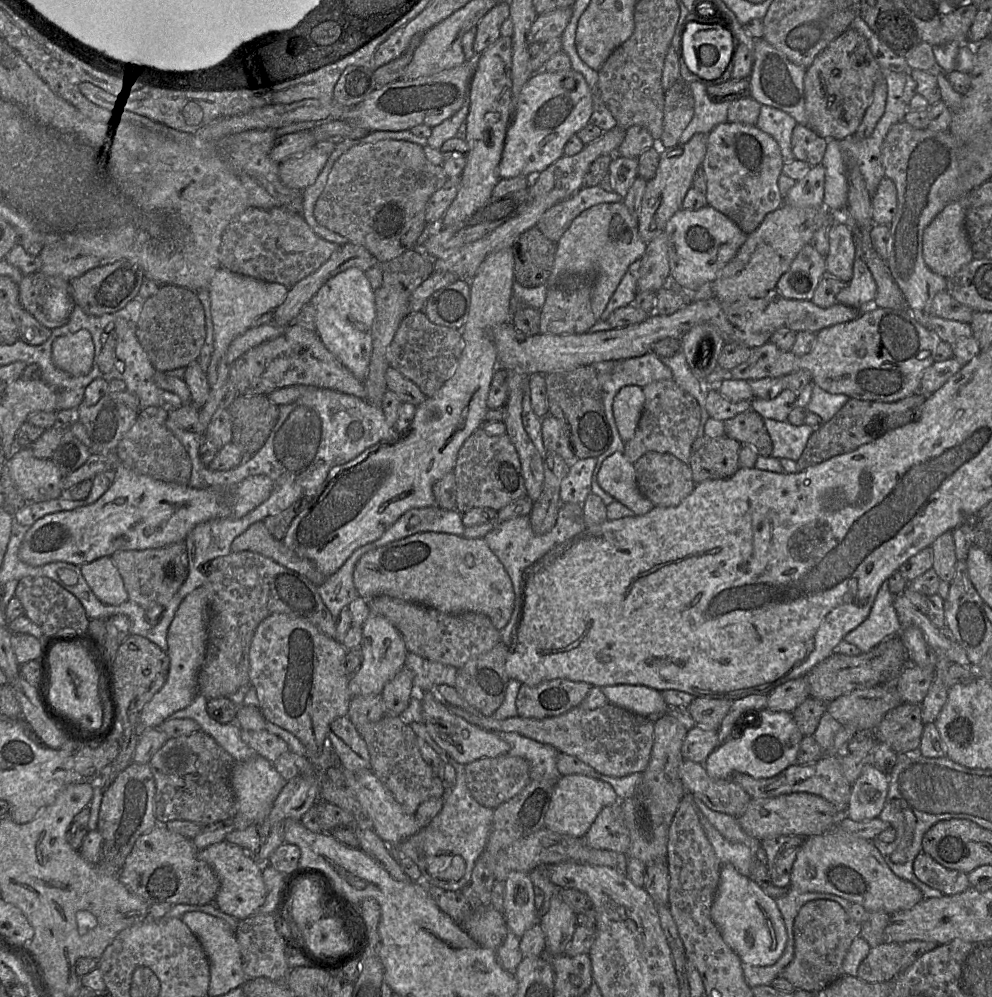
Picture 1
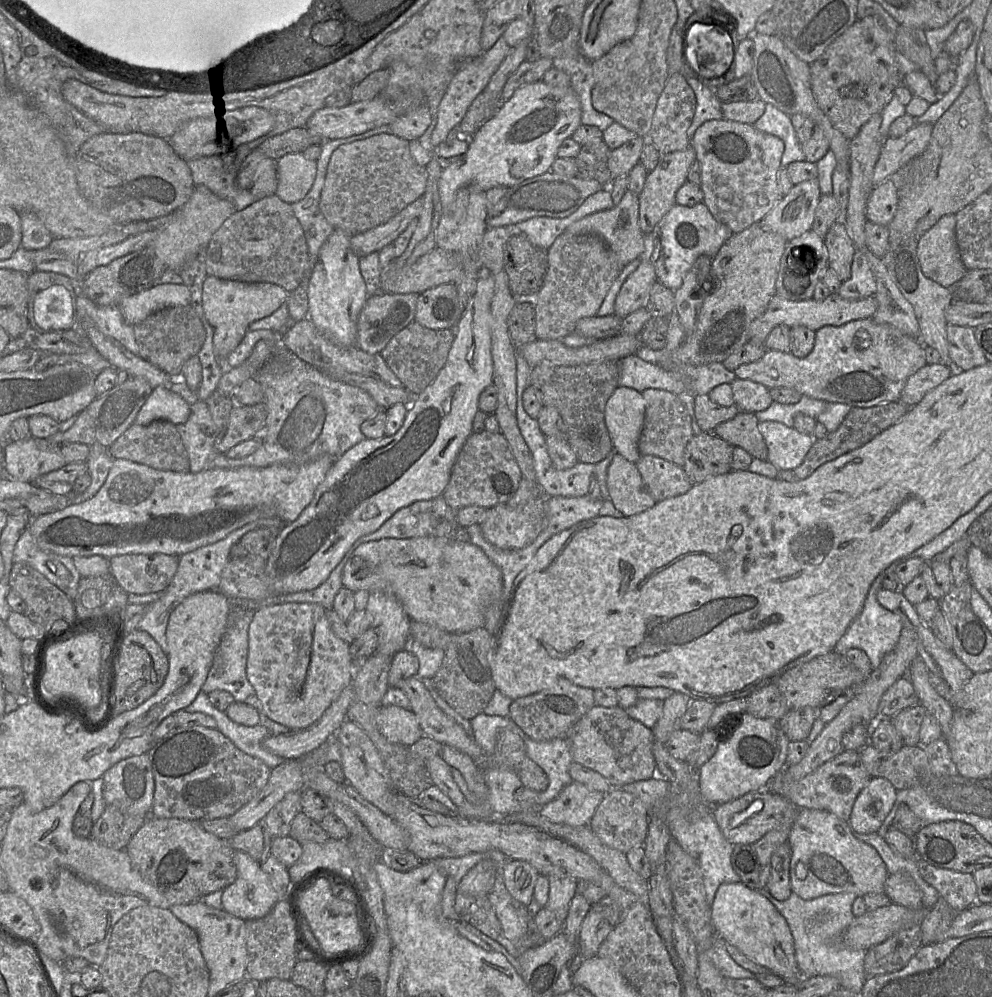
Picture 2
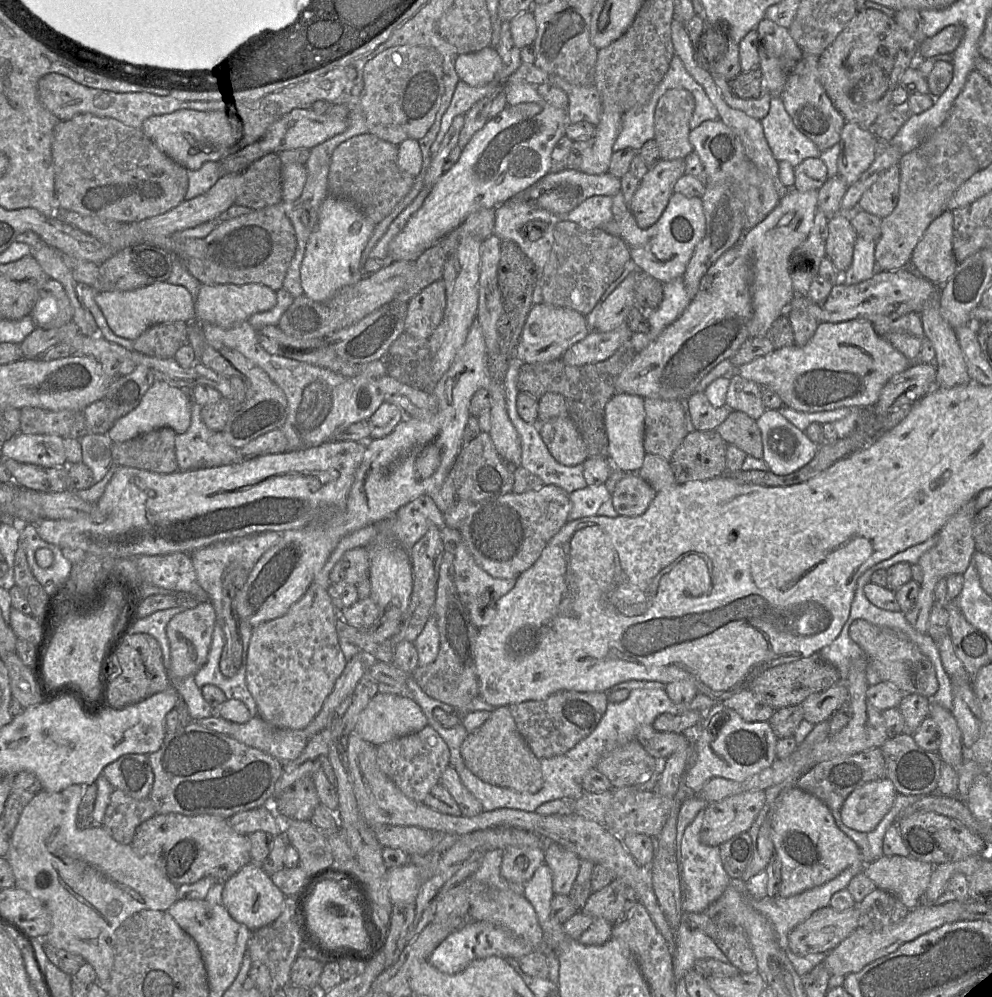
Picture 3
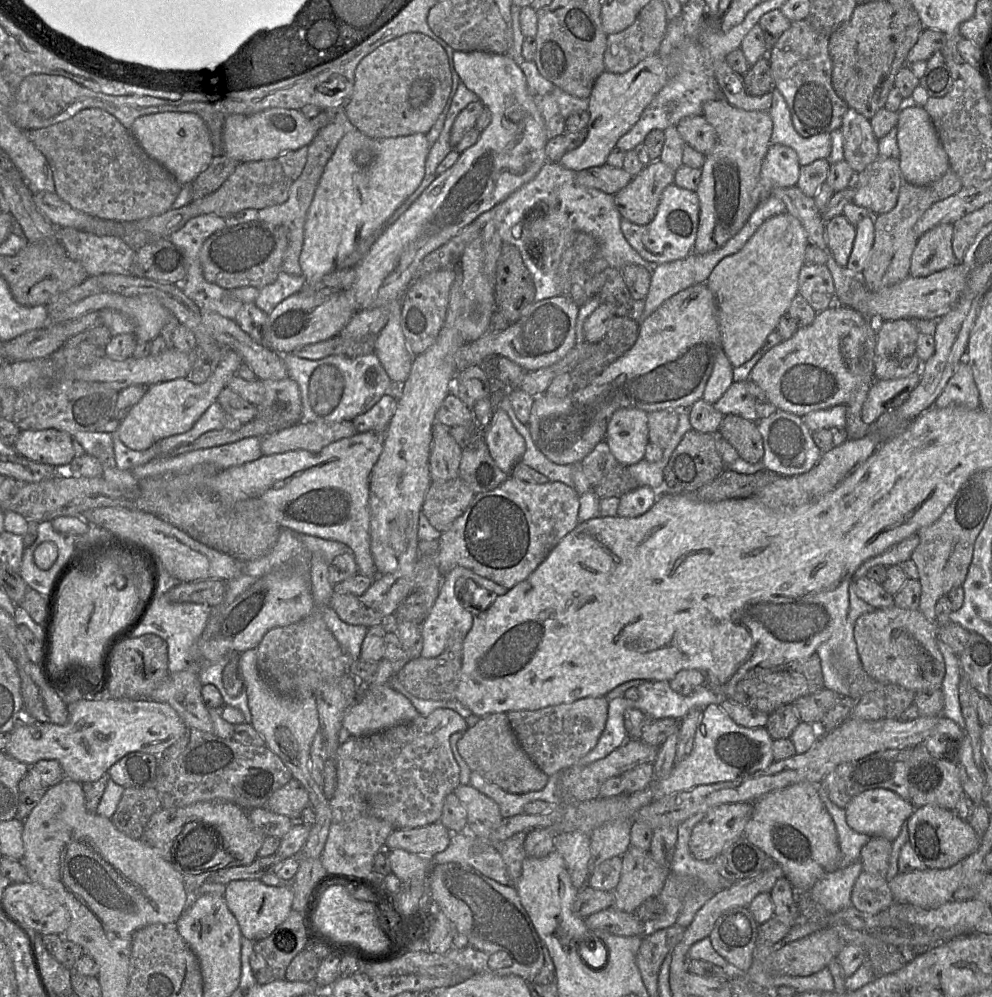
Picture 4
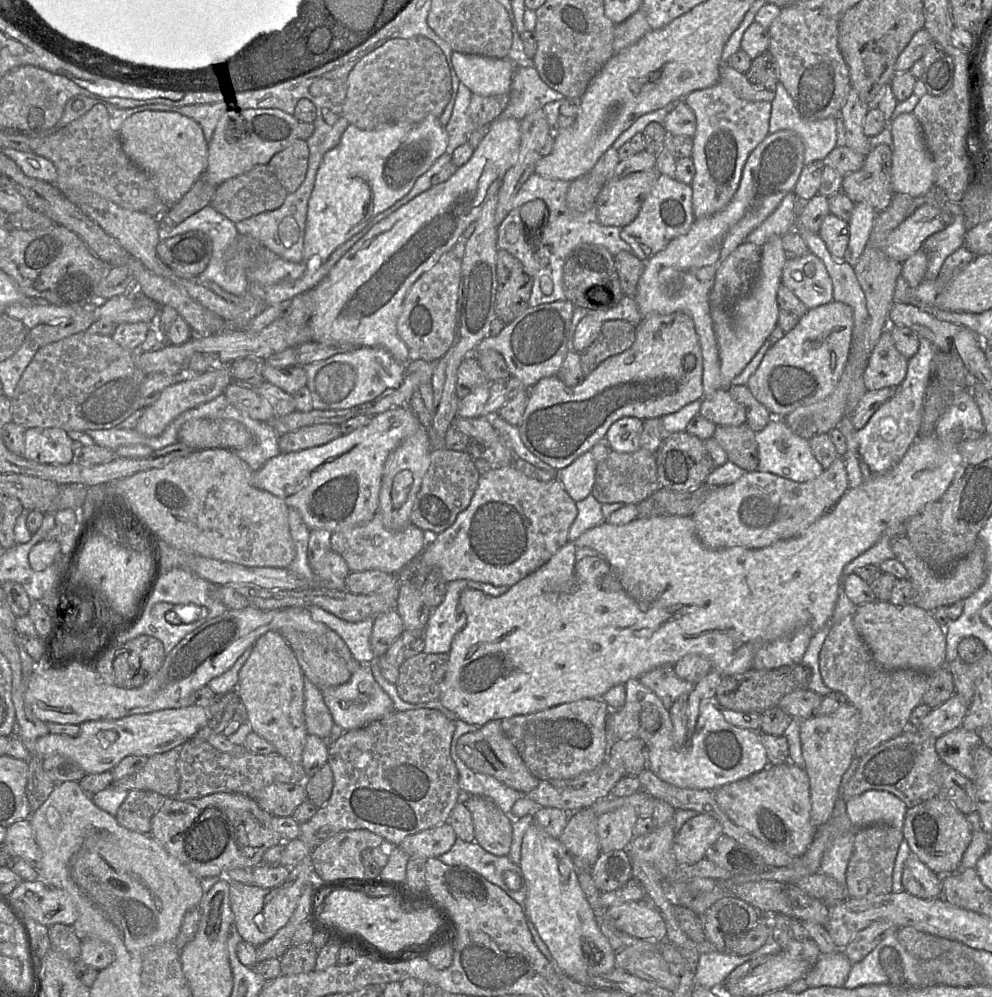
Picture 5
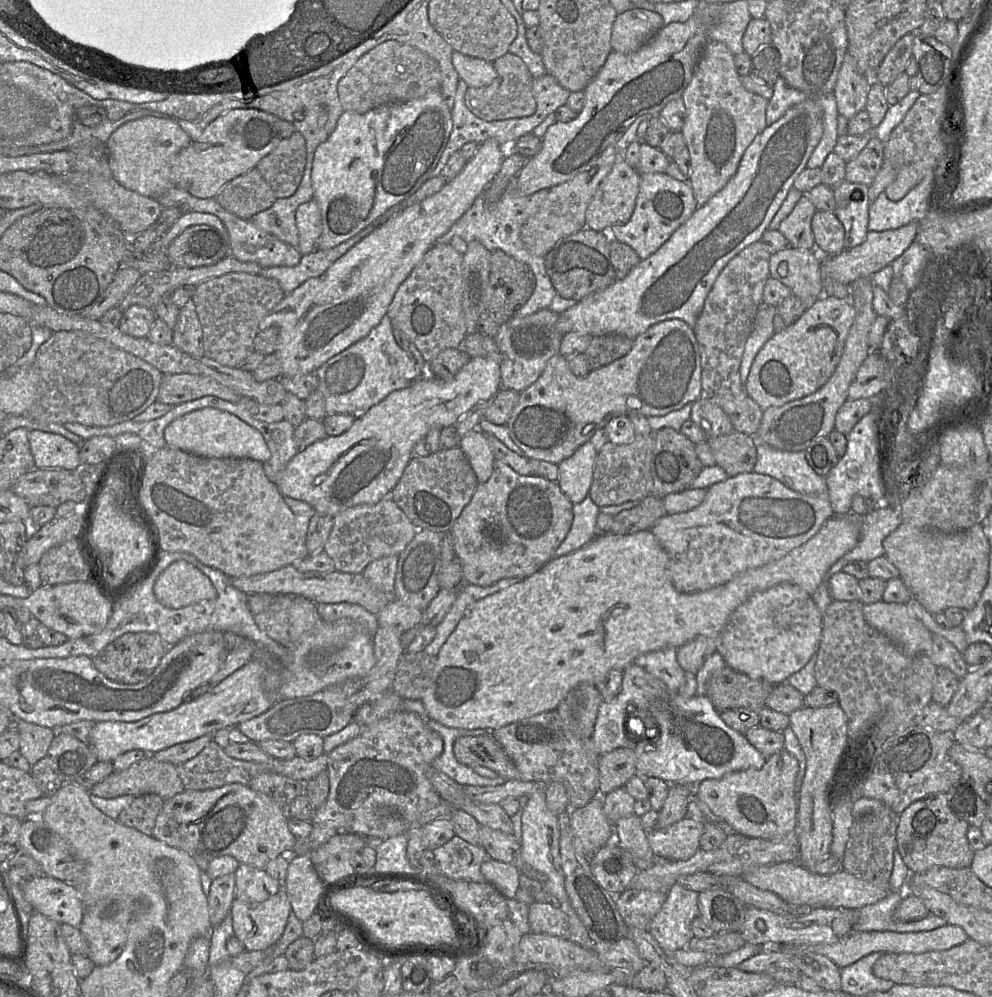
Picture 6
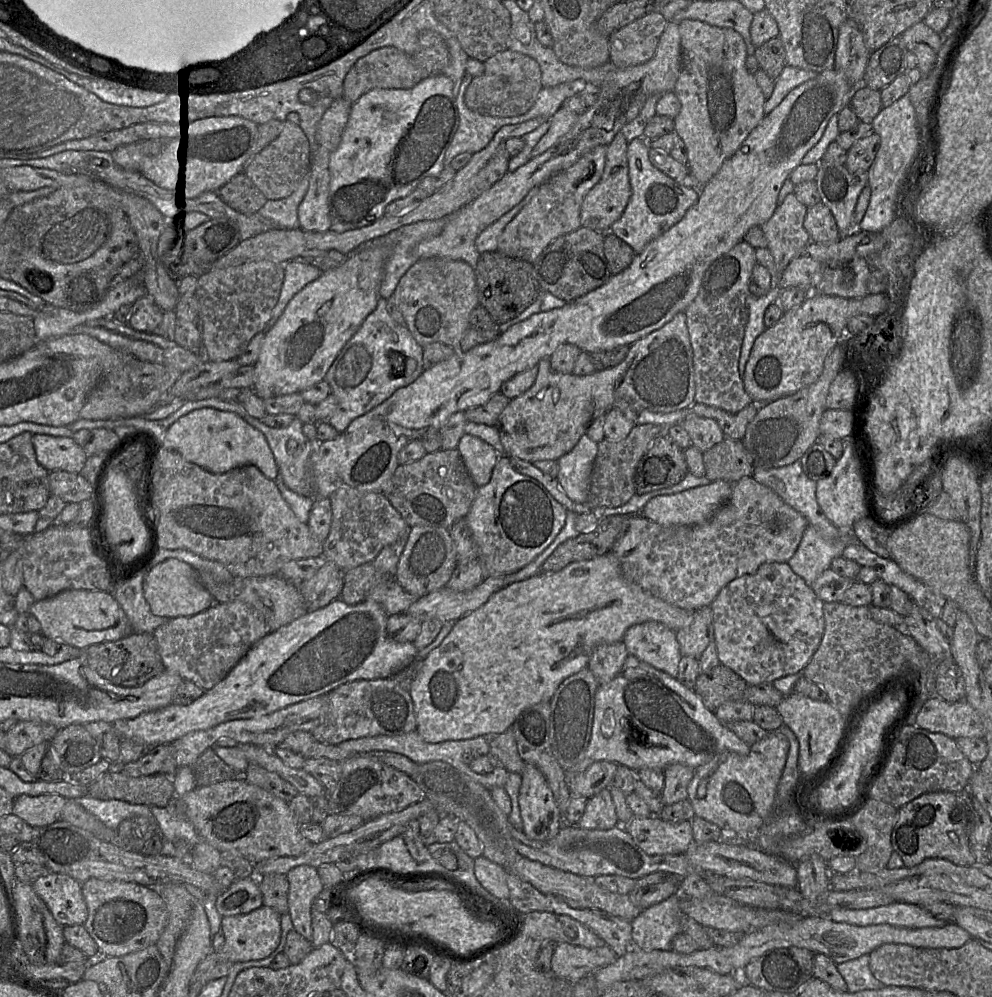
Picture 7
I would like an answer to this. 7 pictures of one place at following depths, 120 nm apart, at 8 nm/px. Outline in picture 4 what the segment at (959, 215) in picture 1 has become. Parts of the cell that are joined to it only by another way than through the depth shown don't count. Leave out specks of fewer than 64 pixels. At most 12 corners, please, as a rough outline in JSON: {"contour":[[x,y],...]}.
{"contour":[[952,224],[922,235],[909,275],[926,277],[957,263]]}

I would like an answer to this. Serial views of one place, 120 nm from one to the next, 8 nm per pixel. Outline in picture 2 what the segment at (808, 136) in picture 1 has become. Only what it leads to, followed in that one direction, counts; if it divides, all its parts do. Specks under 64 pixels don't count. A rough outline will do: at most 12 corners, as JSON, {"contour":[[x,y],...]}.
{"contour":[[801,114],[790,116],[805,161],[829,148],[821,129]]}

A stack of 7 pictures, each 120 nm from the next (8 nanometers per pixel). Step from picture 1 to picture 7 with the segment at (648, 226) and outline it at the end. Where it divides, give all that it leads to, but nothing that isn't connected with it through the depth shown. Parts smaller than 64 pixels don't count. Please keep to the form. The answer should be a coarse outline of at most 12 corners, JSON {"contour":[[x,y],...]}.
{"contour":[[627,144],[606,146],[602,176],[581,203],[581,227],[606,233],[631,195]]}

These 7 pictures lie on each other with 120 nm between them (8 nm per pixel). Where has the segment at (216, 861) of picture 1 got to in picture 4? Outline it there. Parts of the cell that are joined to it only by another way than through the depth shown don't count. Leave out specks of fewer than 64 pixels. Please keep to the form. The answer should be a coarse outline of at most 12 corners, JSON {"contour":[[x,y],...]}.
{"contour":[[292,882],[226,885],[242,936],[268,937],[292,911]]}

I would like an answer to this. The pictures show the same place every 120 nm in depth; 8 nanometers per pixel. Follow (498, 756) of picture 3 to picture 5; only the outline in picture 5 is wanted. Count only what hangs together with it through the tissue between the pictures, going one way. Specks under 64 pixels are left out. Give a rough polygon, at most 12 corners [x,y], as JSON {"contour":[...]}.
{"contour":[[501,721],[462,735],[457,755],[474,772],[528,793],[530,772]]}

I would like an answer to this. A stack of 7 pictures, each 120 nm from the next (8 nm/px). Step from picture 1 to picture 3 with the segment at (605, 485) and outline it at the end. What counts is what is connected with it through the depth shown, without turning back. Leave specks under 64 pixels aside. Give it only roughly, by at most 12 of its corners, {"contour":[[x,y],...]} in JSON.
{"contour":[[625,473],[611,500],[618,516],[647,510],[656,491]]}

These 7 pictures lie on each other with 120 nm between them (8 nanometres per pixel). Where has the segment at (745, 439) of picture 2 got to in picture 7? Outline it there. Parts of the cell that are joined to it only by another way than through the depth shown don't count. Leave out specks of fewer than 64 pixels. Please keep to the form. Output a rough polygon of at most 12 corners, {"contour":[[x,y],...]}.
{"contour":[[742,440],[703,453],[704,476],[736,483],[754,471]]}

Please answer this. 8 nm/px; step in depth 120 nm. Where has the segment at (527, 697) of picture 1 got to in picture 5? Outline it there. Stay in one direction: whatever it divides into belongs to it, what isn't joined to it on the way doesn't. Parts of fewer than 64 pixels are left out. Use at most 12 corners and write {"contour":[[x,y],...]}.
{"contour":[[601,698],[505,718],[536,778],[570,779],[607,759]]}

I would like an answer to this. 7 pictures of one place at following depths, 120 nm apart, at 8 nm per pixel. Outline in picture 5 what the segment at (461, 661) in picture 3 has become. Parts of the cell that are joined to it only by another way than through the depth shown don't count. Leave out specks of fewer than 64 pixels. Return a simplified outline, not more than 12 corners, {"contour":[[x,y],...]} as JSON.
{"contour":[[448,653],[405,659],[396,682],[413,704],[438,700]]}

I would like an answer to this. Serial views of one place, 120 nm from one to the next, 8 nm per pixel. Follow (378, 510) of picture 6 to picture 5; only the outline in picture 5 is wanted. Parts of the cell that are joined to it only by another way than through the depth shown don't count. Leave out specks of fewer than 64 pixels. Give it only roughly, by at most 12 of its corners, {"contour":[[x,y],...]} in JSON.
{"contour":[[378,513],[336,531],[331,549],[351,572],[396,575],[428,538],[413,523],[401,531]]}

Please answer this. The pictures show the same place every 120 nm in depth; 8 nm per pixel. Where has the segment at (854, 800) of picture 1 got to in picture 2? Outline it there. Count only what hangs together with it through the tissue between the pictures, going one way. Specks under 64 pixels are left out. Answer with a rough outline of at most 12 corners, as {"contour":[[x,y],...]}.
{"contour":[[871,777],[858,794],[848,824],[876,833],[897,790]]}

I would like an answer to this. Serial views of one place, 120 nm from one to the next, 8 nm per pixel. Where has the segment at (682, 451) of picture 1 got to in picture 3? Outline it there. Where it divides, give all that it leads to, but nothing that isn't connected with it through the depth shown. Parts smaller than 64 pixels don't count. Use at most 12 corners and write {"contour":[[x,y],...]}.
{"contour":[[644,398],[644,450],[668,462],[688,434],[681,400]]}

